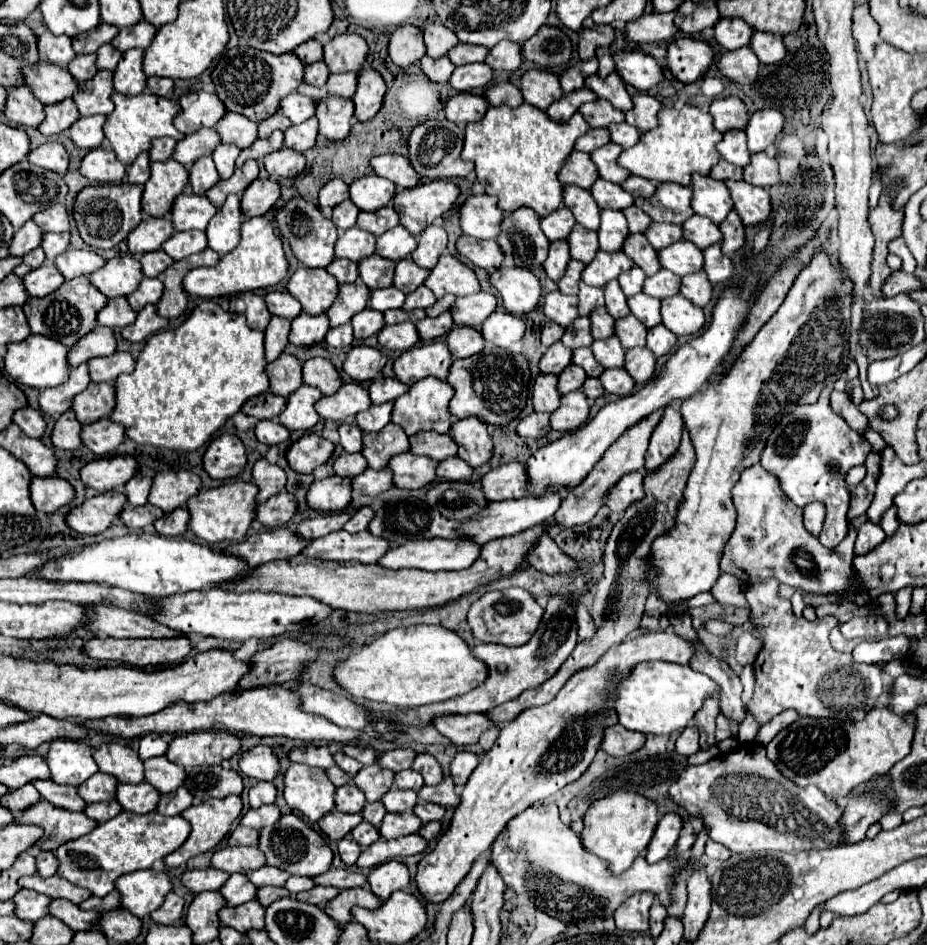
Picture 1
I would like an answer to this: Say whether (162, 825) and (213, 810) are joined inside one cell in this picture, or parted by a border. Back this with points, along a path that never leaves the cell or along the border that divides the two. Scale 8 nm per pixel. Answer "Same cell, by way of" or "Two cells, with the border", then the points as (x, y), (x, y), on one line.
Two cells, with the border (164, 860), (169, 854), (172, 854), (184, 845), (191, 833), (191, 824), (181, 815)

